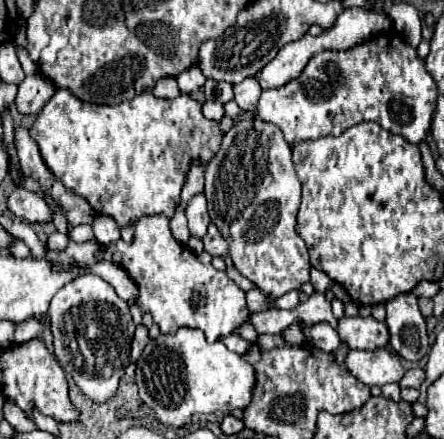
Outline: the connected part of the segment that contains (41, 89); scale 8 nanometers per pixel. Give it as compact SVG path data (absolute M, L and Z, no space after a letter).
M35 73L31 77L25 77L19 83L19 93L17 93L17 109L25 115L29 113L39 113L41 107L47 103L47 99L51 99L51 95L55 93L55 85L43 75L43 73Z

